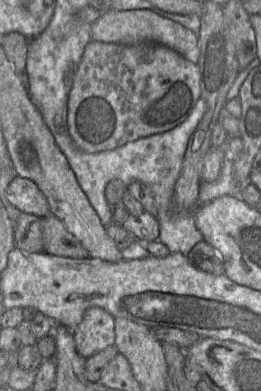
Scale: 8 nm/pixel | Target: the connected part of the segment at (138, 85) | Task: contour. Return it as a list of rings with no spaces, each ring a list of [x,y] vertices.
[[[91,40],[84,49],[69,93],[68,130],[75,144],[85,152],[112,150],[181,124],[191,114],[200,97],[198,63],[187,60],[175,50],[151,42],[117,44]]]

